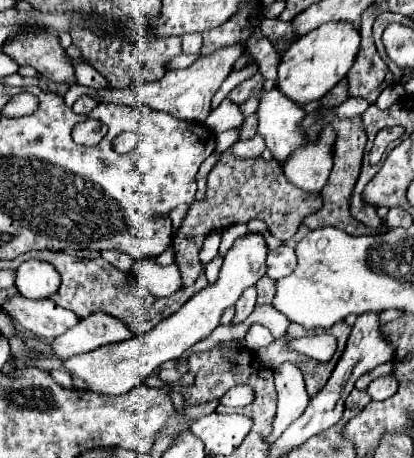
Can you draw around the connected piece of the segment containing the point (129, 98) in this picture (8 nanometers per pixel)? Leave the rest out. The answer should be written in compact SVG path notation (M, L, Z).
M237 46L221 48L211 56L199 56L189 68L171 70L161 80L155 80L149 84L133 84L129 88L109 88L109 90L93 90L93 88L85 88L85 86L71 86L63 98L65 98L67 106L73 106L75 100L81 96L91 96L95 102L113 102L113 104L123 104L123 106L149 106L151 110L167 112L179 120L205 122L205 118L211 112L213 94L223 84L223 80L229 76L233 62L243 54L243 50L245 48L241 48L241 46L239 48Z

